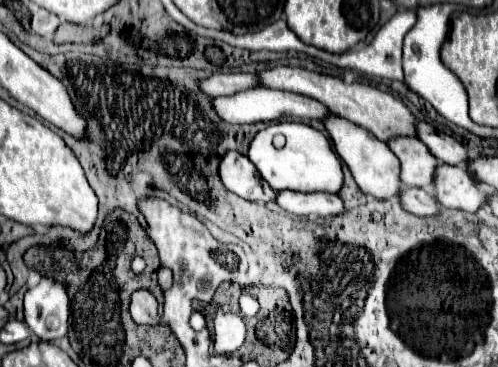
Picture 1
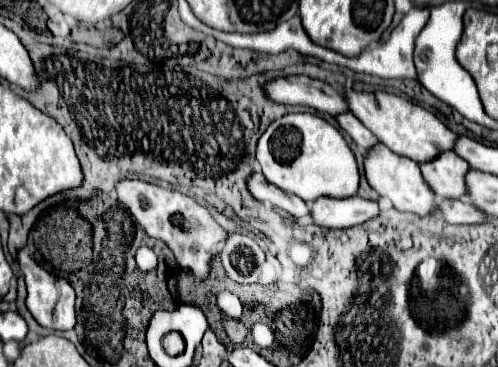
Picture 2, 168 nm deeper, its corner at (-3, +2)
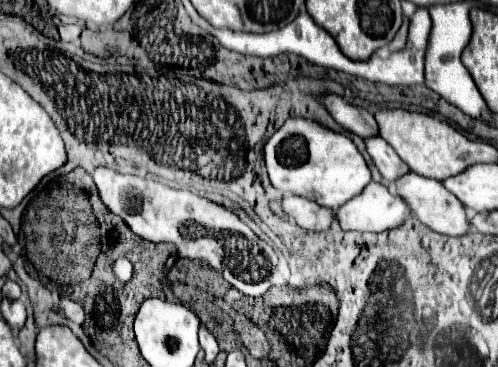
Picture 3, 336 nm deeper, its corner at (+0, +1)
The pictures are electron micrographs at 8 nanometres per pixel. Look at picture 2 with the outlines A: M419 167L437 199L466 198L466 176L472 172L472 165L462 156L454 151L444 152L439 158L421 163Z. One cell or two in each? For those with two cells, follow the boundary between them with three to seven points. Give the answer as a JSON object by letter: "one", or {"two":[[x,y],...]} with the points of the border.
{"A":"one"}

